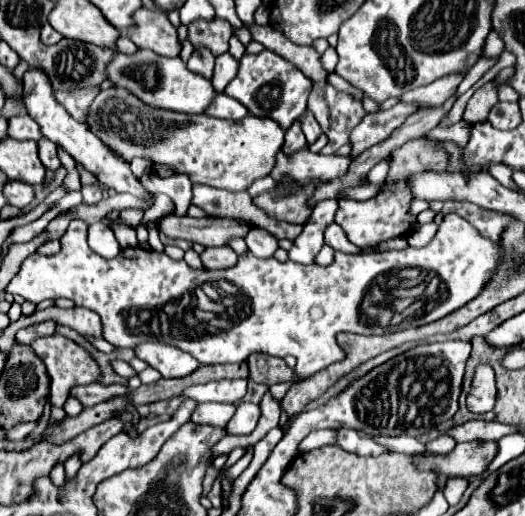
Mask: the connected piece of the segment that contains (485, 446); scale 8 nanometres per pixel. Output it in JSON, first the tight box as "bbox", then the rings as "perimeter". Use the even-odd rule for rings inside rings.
{"bbox":[413,442,497,478],"perimeter":[[[463,442],[457,444],[449,454],[415,454],[413,464],[421,470],[441,472],[445,478],[453,476],[477,476],[483,474],[497,446],[493,442]]]}

